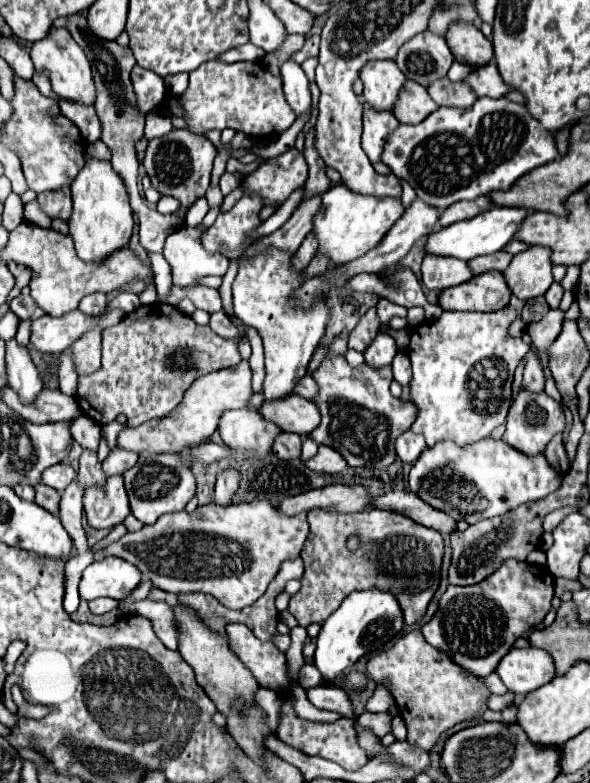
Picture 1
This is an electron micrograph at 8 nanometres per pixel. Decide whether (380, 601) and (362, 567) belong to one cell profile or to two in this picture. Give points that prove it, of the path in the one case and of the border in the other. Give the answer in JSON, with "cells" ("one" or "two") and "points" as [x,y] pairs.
{"cells":"two","points":[[322,625],[352,592],[378,589],[388,591],[399,602],[406,627]]}

